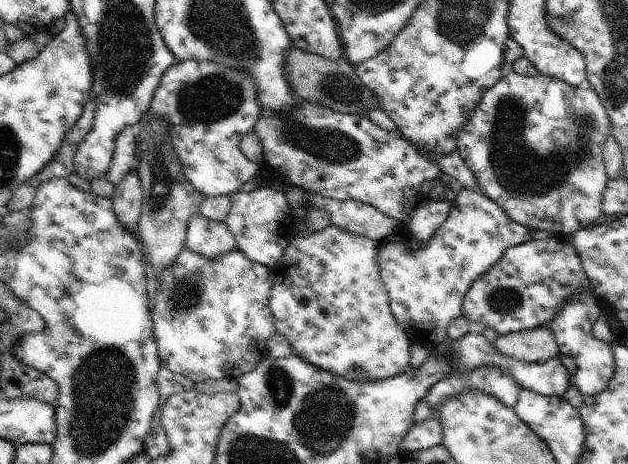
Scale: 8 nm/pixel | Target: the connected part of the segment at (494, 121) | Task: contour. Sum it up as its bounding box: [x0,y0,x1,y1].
[457,72,610,236]

